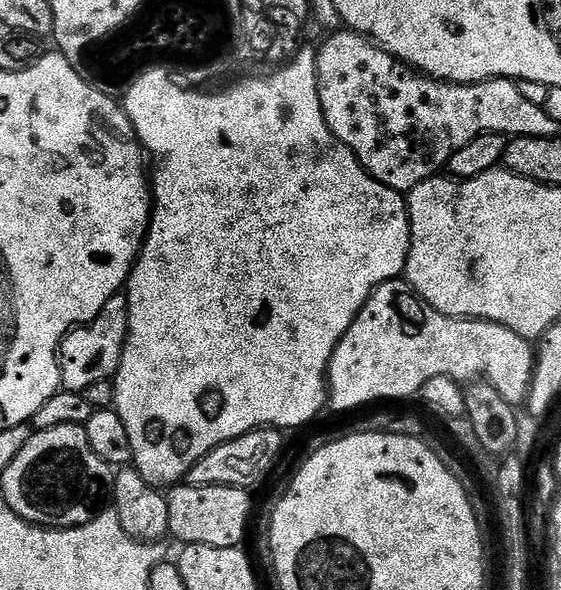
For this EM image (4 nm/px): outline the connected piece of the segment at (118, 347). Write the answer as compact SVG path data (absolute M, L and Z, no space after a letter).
M123 292L116 293L106 302L106 307L98 311L92 321L68 330L60 342L60 383L64 389L83 393L93 383L112 381L116 376L124 344L128 338L128 298Z

